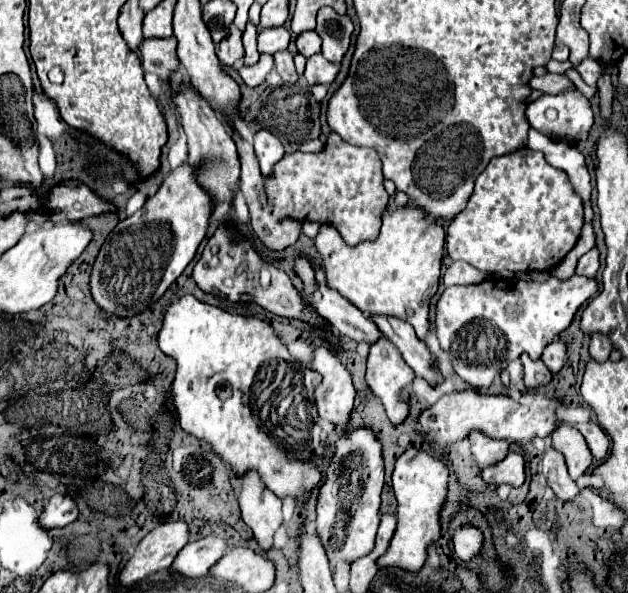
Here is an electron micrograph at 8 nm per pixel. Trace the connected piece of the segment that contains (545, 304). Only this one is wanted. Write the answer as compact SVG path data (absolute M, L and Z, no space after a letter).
M554 274L544 282L486 280L476 286L446 288L436 306L436 330L444 352L452 356L454 372L470 386L482 390L522 352L540 358L542 350L566 330L578 308L598 292L598 282L586 276L558 280Z

